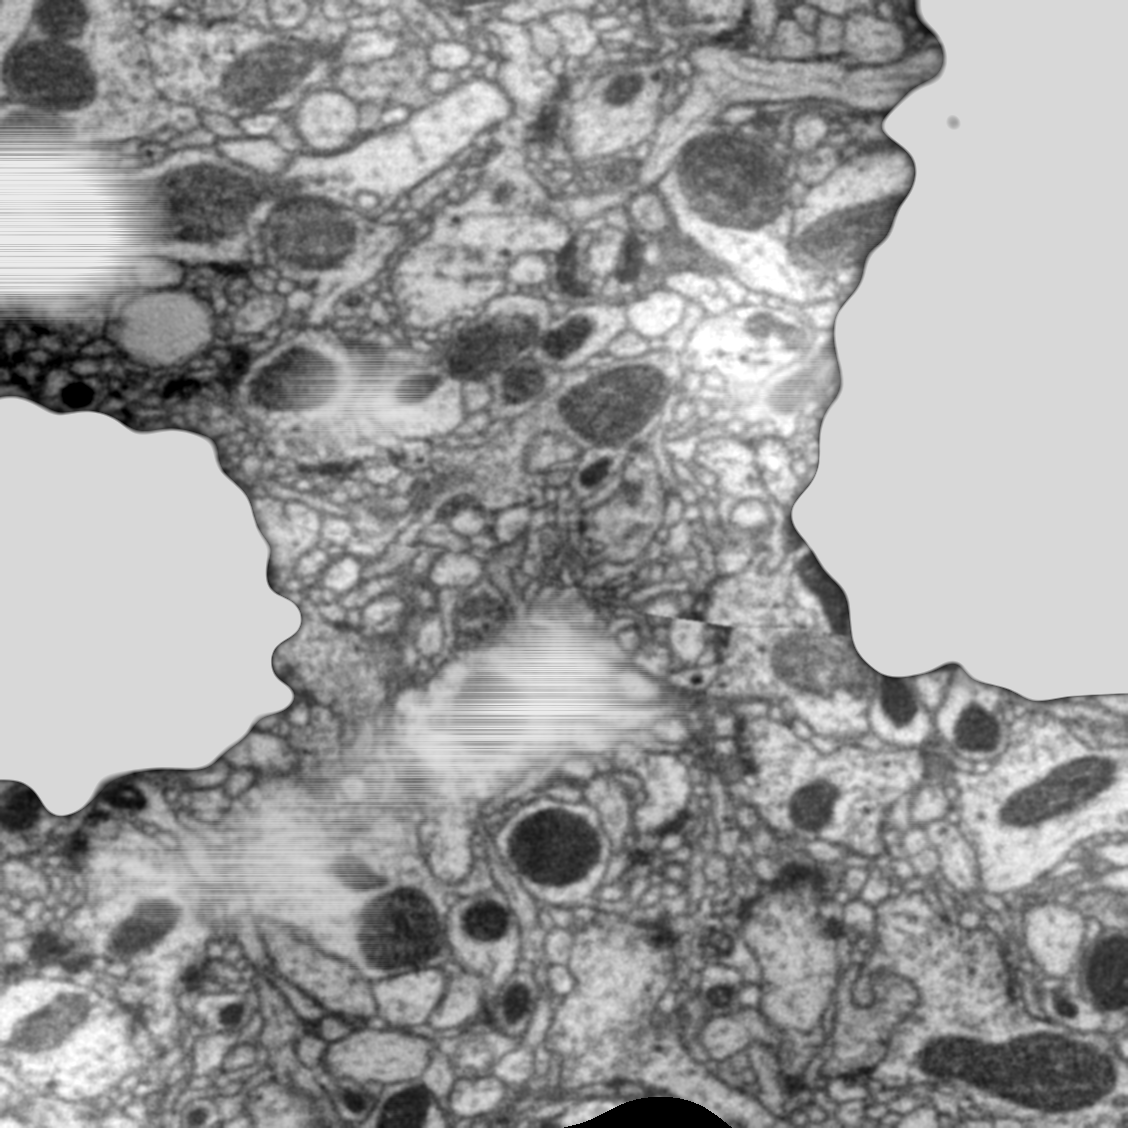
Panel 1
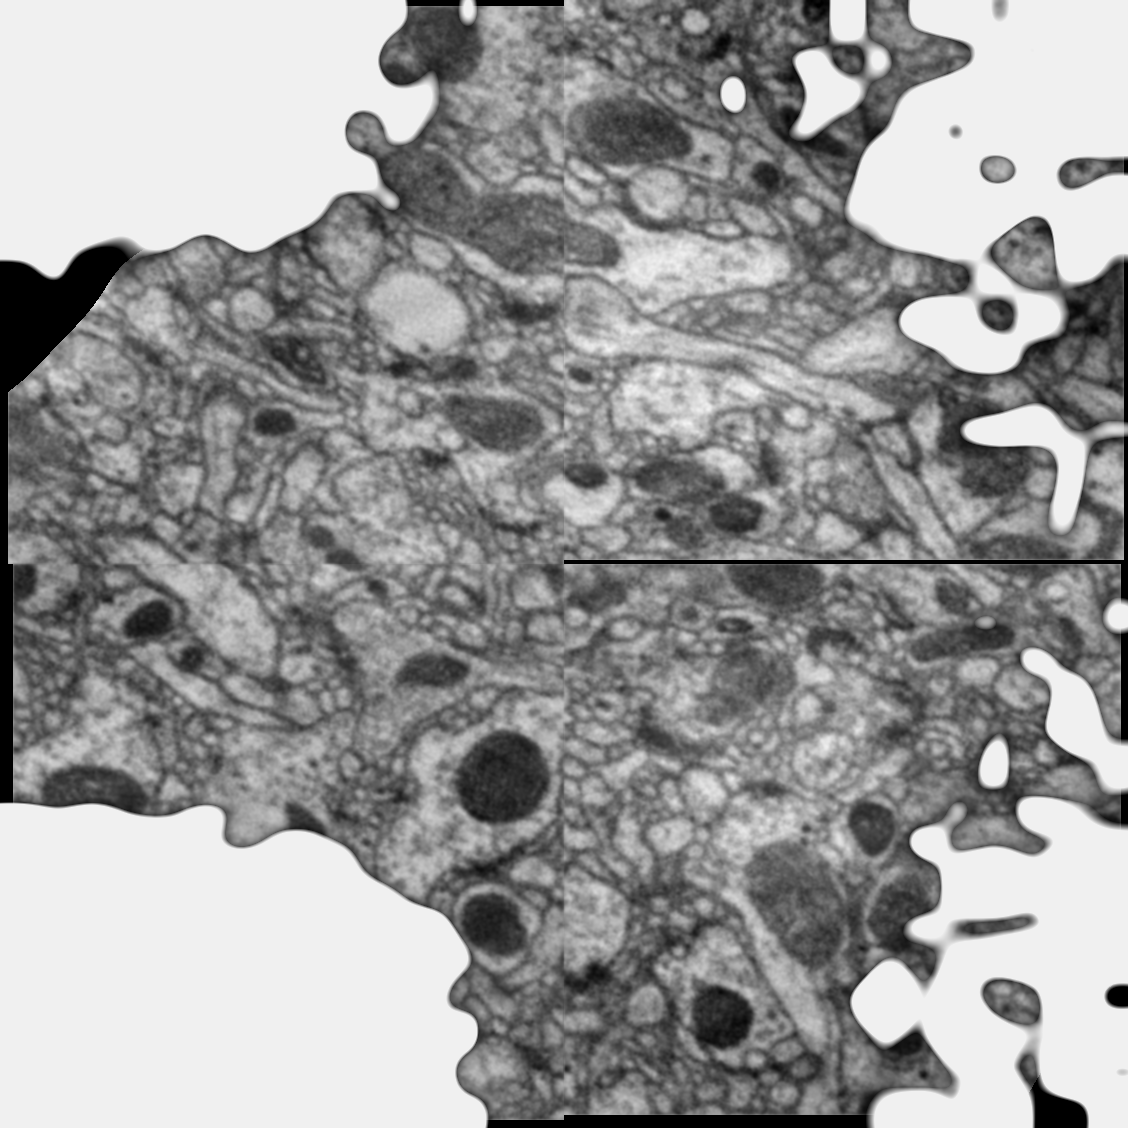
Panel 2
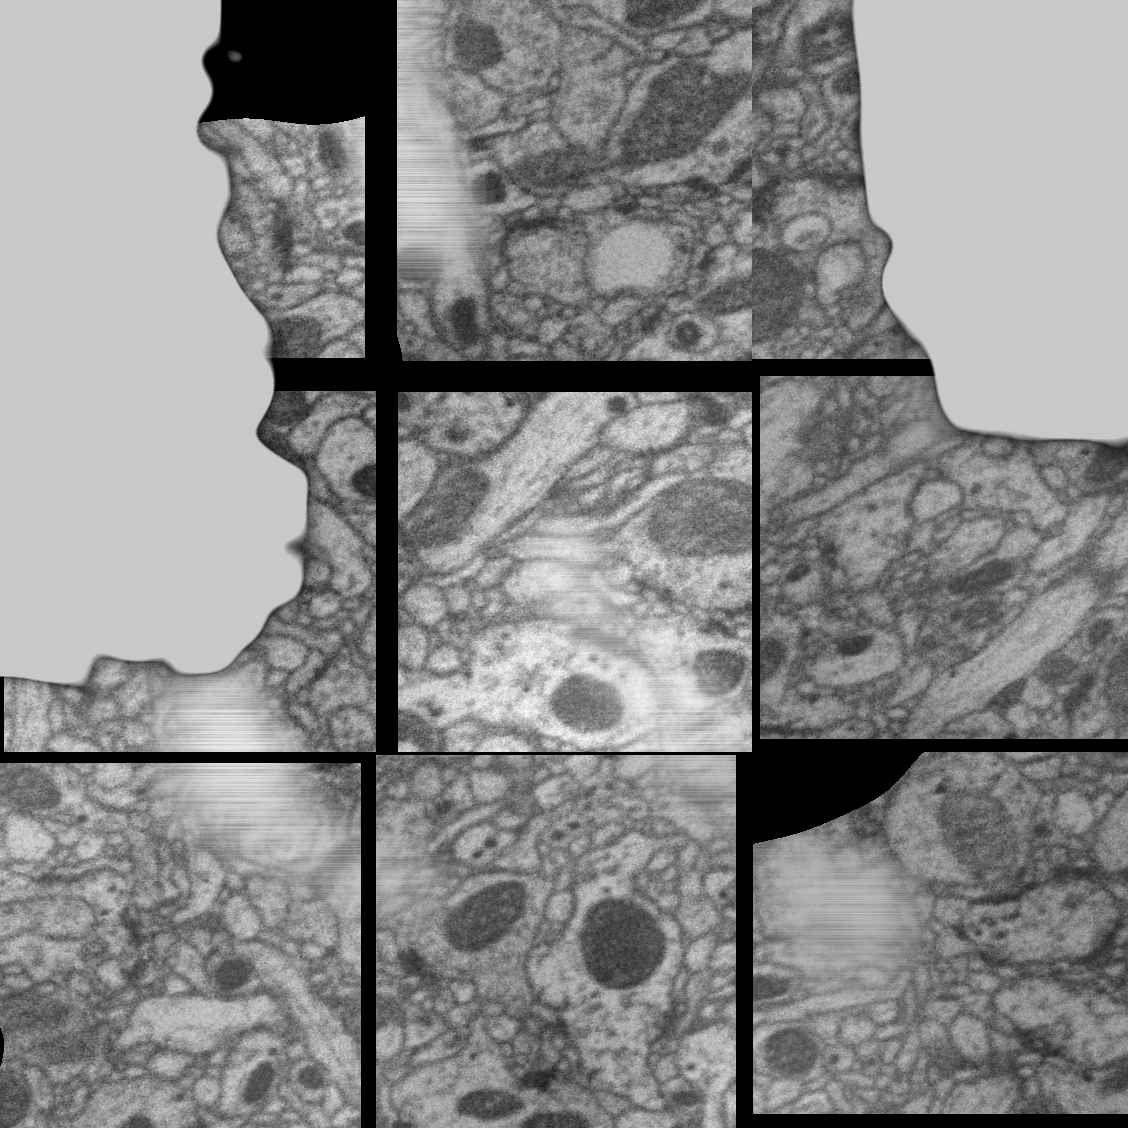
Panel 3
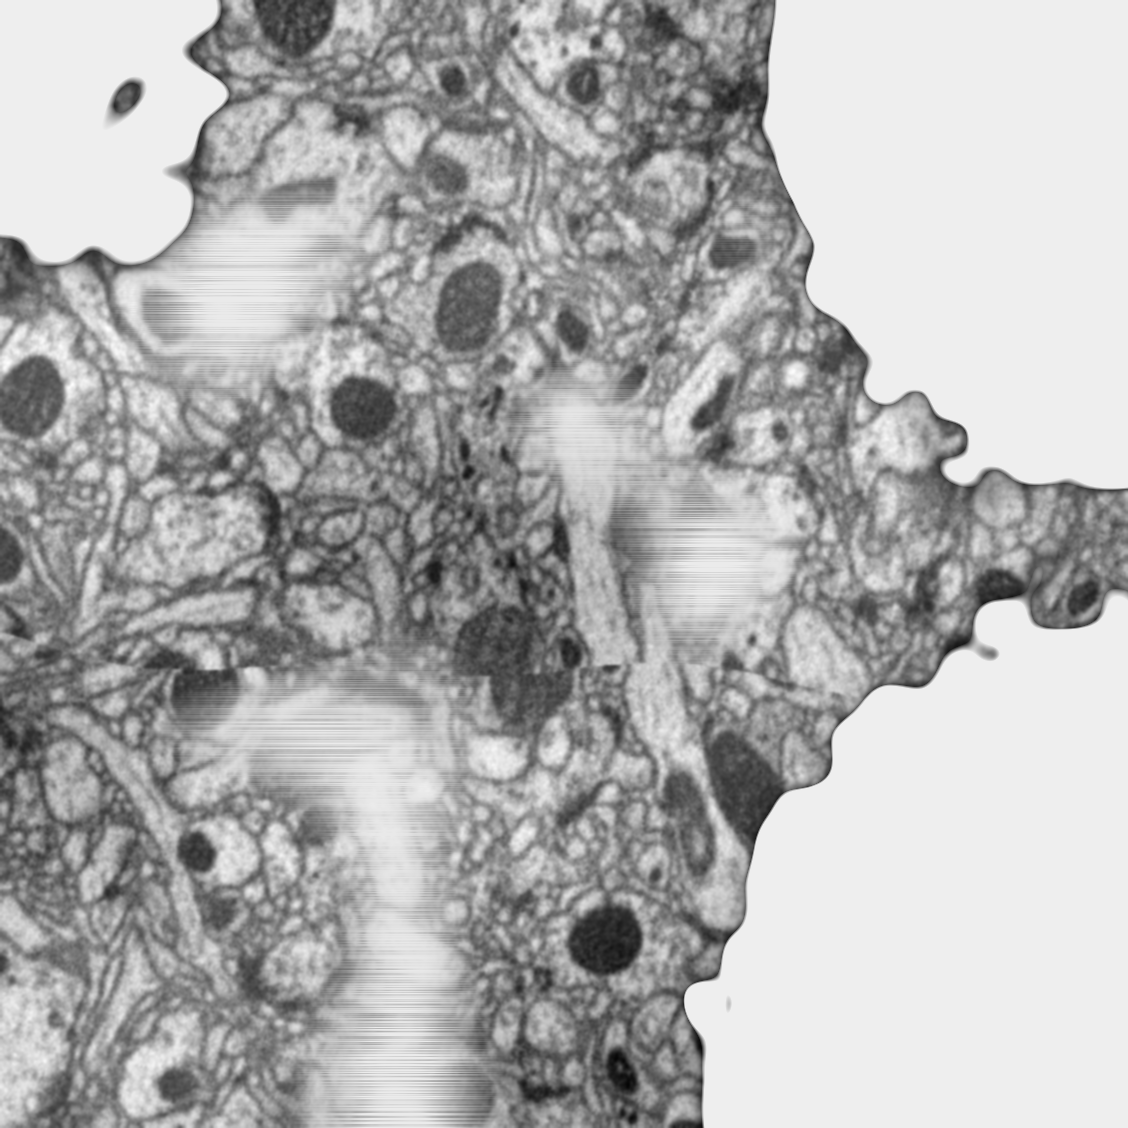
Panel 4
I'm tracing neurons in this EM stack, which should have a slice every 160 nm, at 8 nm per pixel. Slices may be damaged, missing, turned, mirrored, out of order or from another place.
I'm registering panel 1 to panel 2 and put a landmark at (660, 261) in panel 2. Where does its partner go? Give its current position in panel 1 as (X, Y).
(366, 174)

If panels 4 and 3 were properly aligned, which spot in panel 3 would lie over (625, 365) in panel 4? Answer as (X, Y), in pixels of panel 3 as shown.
(439, 765)

